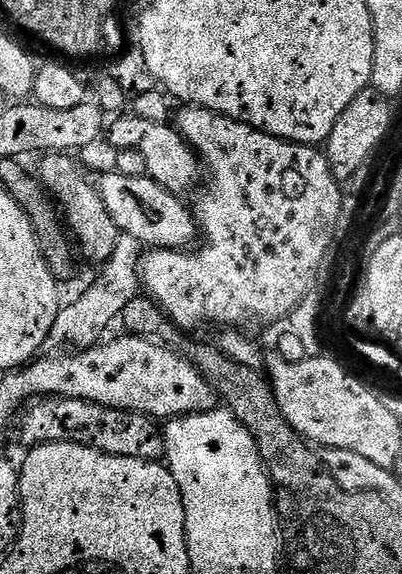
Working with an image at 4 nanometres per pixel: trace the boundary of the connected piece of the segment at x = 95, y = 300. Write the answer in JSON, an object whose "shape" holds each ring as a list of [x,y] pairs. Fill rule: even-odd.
{"shape":[[[119,233],[112,254],[101,267],[98,278],[74,302],[63,305],[47,343],[52,346],[72,344],[74,348],[93,347],[99,343],[99,336],[113,321],[121,317],[124,306],[140,292],[140,265],[144,246],[131,235]]]}

